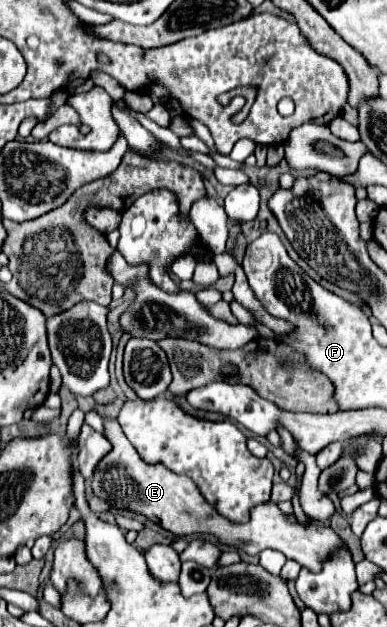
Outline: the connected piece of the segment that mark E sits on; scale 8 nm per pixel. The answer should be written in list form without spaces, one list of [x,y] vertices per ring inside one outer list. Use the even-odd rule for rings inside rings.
[[[105,417],[103,427],[105,427],[105,439],[109,439],[111,443],[111,451],[97,463],[93,479],[91,479],[91,489],[93,489],[93,495],[101,497],[109,507],[141,513],[143,517],[161,525],[163,529],[171,531],[177,537],[211,535],[221,545],[235,547],[237,551],[245,551],[247,555],[257,555],[259,551],[271,547],[271,549],[281,551],[287,559],[295,559],[299,565],[313,569],[313,571],[321,569],[321,565],[337,549],[341,549],[341,545],[345,545],[343,539],[331,527],[323,527],[321,523],[303,527],[297,523],[295,515],[281,513],[281,509],[273,501],[265,505],[257,505],[251,511],[249,523],[245,525],[233,523],[221,517],[203,499],[203,495],[199,493],[199,489],[195,487],[195,483],[189,477],[177,475],[171,469],[165,469],[165,465],[161,463],[143,461],[137,449],[123,435],[115,417]]]

